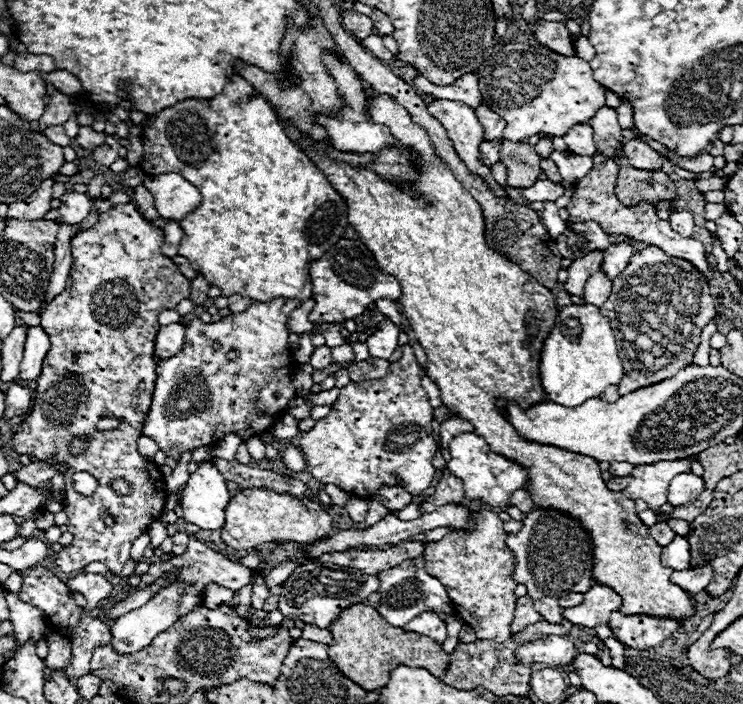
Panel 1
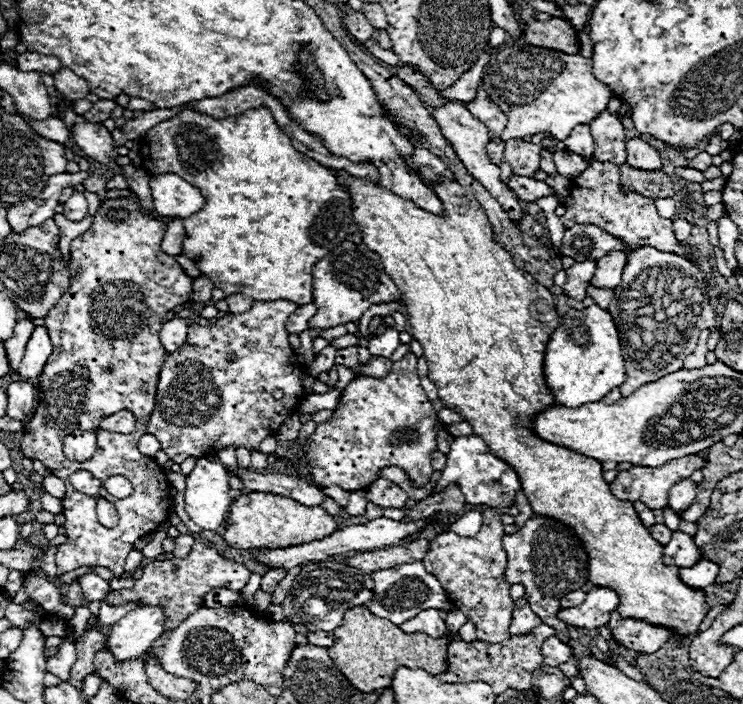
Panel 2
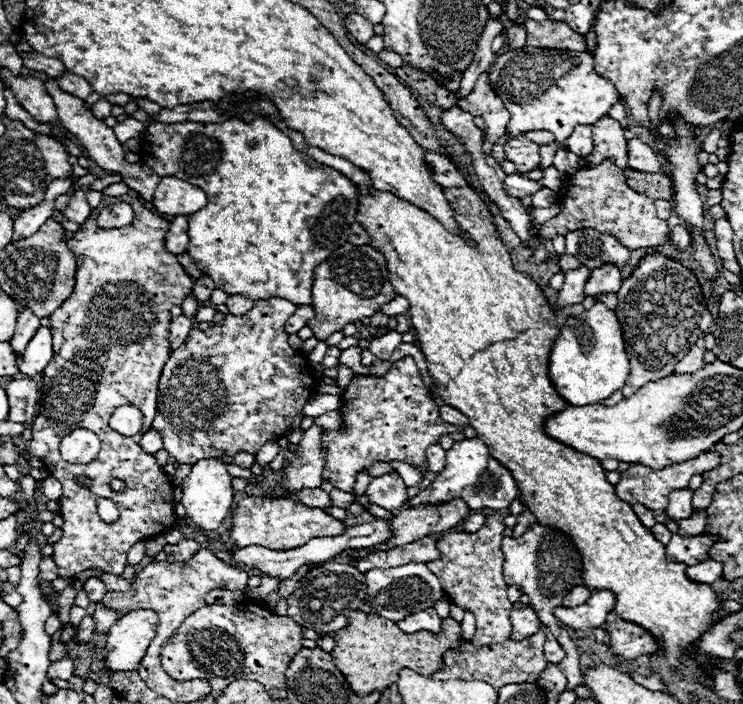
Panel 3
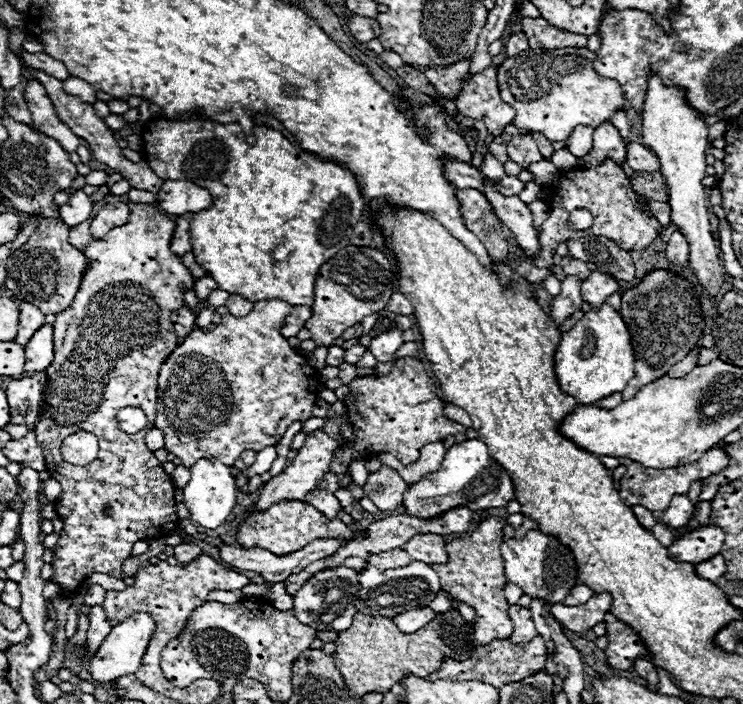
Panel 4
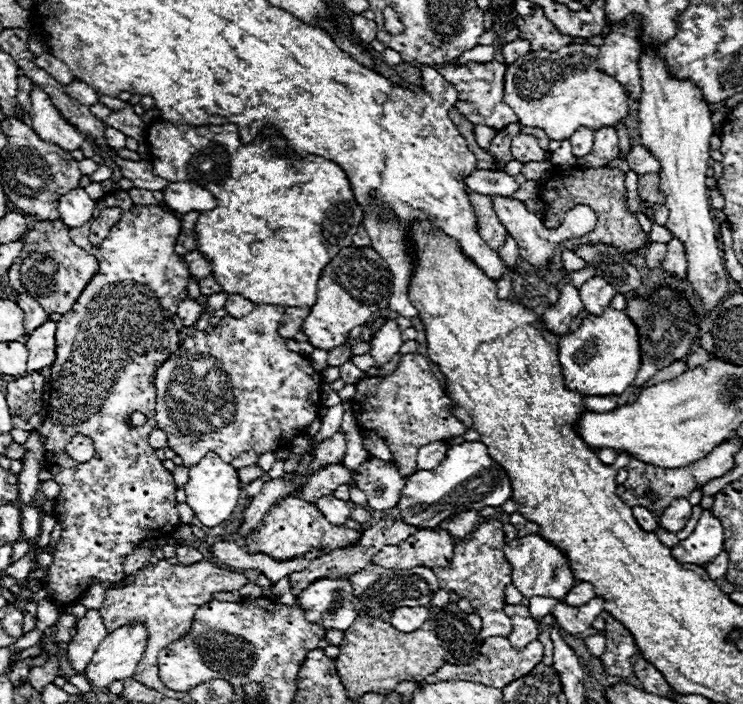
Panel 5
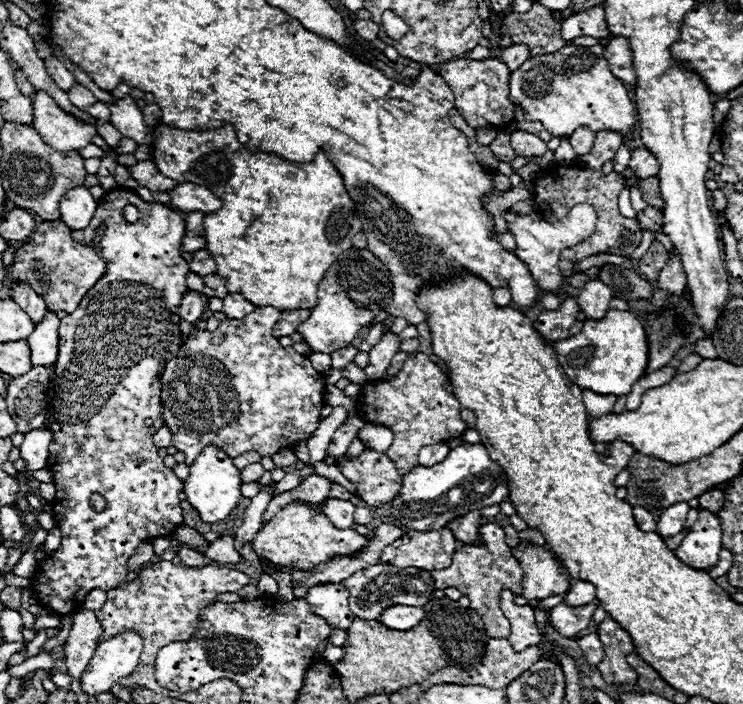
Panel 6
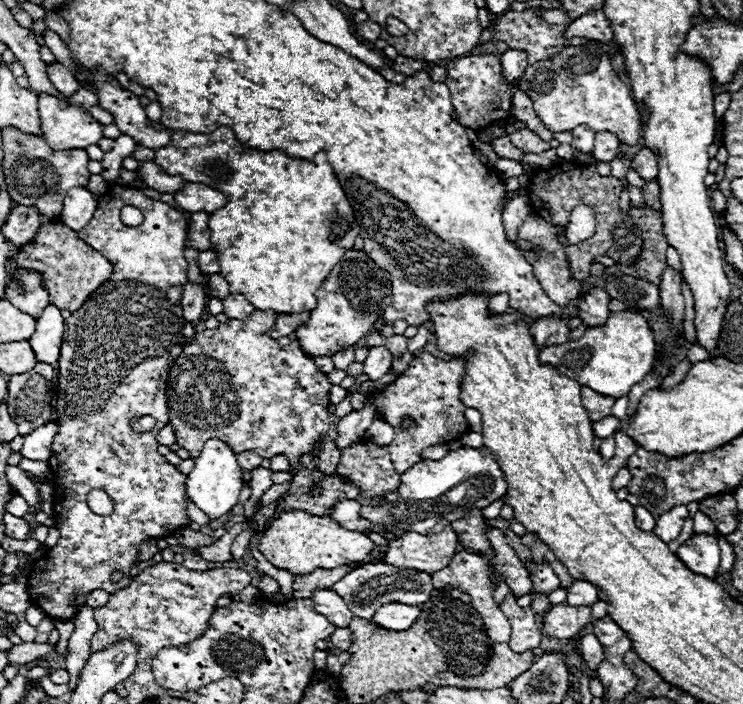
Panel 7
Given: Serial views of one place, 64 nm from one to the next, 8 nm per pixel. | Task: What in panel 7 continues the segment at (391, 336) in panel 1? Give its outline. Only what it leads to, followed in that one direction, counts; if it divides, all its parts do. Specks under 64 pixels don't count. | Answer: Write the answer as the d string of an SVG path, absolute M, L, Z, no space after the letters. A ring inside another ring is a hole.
M376 346L376 348L368 350L368 358L364 362L364 372L368 376L372 376L374 380L378 380L380 376L384 376L390 370L390 364L392 364L392 354L386 348Z

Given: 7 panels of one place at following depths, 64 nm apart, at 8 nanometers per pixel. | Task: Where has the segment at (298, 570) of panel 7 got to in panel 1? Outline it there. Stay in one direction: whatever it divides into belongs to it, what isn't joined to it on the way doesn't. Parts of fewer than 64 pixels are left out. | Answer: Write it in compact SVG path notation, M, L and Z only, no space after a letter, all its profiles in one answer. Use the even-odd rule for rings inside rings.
M254 488L238 492L228 504L228 522L222 528L222 540L237 551L255 548L264 542L310 544L328 536L332 528L334 526L330 514L318 502L308 502L288 494Z

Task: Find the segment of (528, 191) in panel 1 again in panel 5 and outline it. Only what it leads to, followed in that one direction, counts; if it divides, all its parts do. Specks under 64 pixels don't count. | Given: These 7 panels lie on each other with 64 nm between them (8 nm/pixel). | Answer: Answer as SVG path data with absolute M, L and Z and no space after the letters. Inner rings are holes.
M476 170L466 178L466 186L484 196L510 196L518 190L518 184L506 172Z

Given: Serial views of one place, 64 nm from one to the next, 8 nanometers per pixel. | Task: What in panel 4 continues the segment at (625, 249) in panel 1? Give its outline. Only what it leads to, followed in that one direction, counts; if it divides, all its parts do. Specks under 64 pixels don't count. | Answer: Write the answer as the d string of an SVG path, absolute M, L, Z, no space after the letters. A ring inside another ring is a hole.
M592 272L590 278L582 282L582 298L584 302L590 304L590 308L596 308L596 310L606 302L608 296L612 296L618 290L620 290L618 282L608 274Z

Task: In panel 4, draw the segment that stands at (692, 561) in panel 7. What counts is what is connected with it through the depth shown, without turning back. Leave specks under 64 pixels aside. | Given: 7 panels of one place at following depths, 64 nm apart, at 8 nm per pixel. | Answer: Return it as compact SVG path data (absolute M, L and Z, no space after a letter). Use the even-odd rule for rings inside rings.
M706 524L682 538L676 538L674 544L668 546L668 552L676 562L700 564L716 556L722 550L722 544L724 544L722 528L718 528L716 524Z

